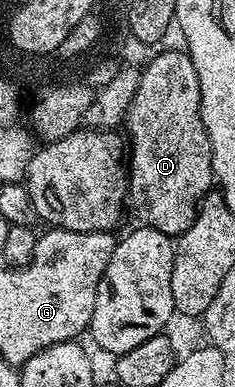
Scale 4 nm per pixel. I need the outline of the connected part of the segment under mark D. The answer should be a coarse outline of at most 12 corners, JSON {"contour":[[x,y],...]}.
{"contour":[[143,65],[127,203],[179,237],[213,187],[198,70]]}

